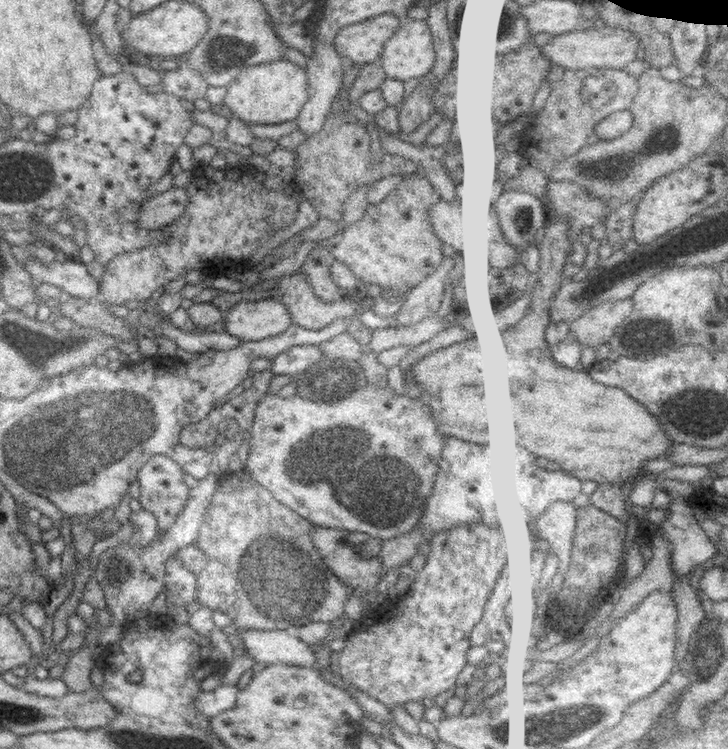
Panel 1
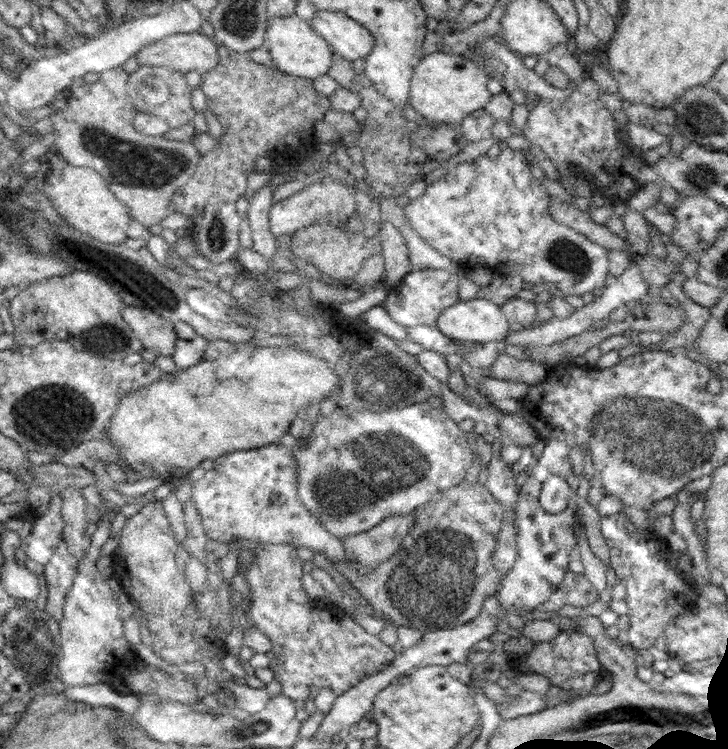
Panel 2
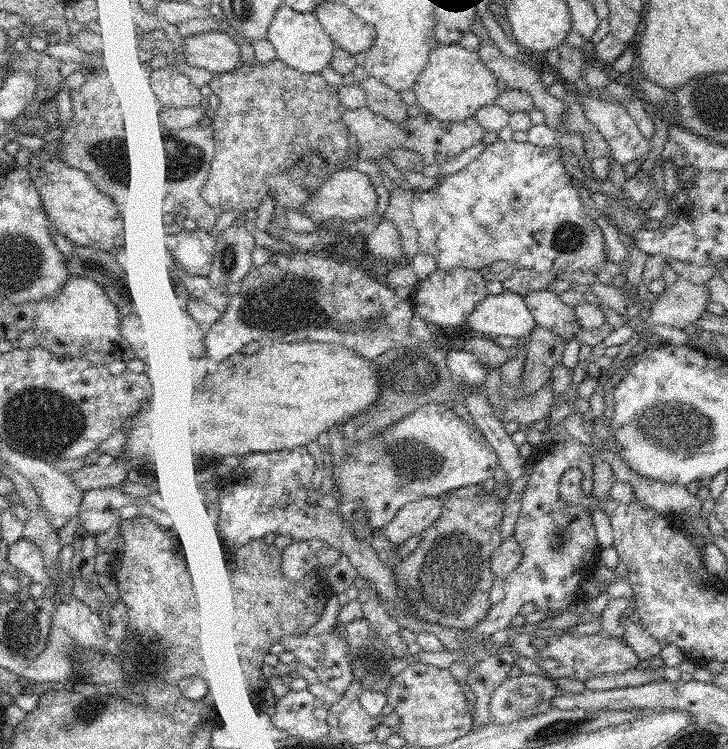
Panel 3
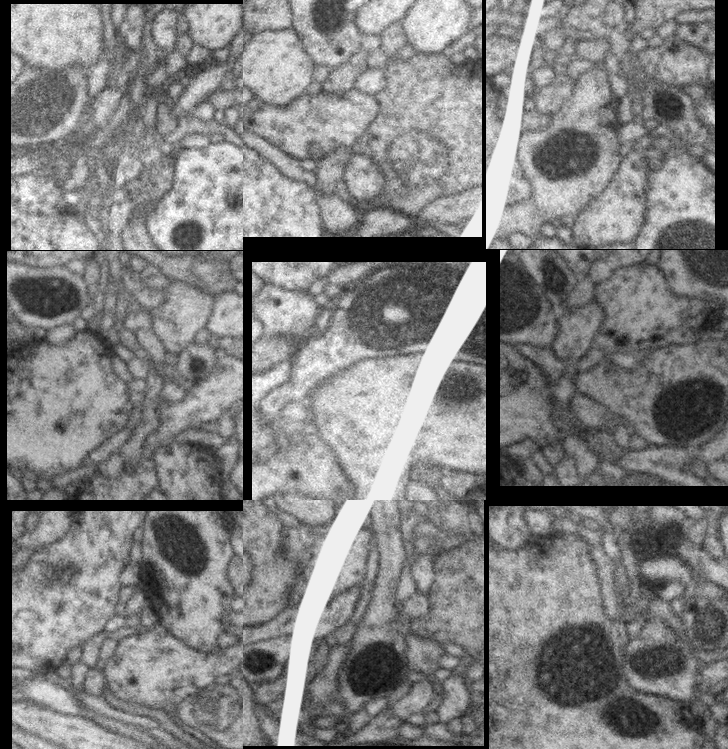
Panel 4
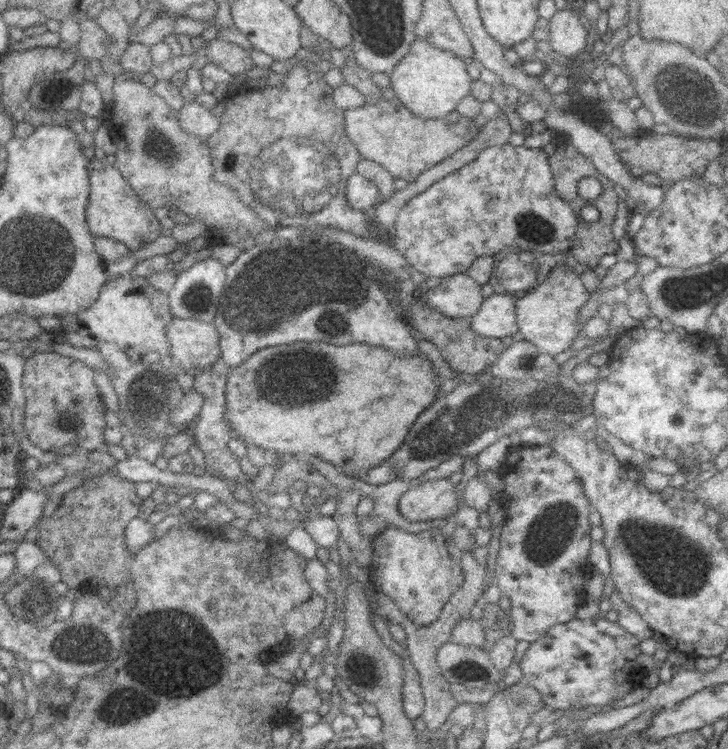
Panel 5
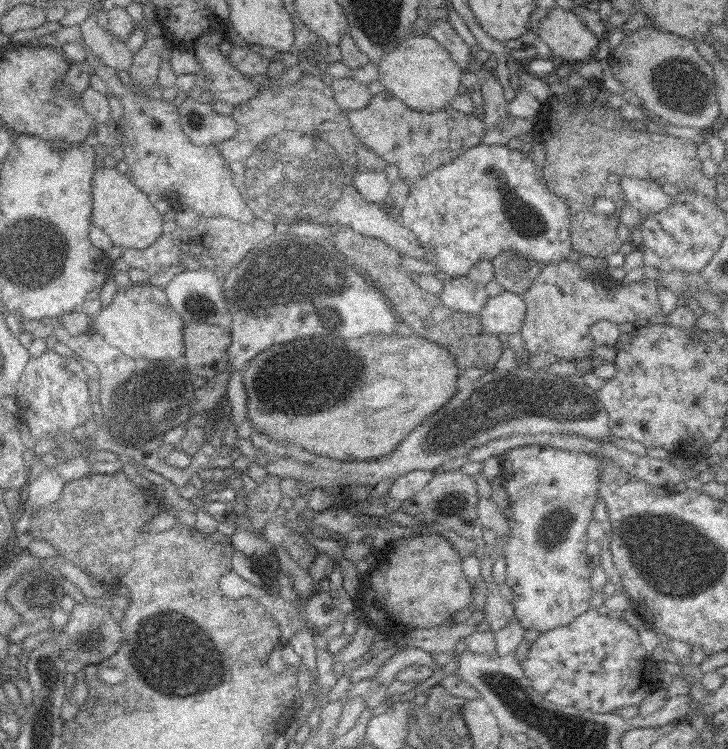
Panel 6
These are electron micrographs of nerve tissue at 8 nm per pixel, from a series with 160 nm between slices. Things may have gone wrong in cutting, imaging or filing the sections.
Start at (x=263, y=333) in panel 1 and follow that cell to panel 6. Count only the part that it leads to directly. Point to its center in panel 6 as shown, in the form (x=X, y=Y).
(x=503, y=314)

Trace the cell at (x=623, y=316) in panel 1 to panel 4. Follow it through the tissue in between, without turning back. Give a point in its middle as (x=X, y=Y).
(x=578, y=326)

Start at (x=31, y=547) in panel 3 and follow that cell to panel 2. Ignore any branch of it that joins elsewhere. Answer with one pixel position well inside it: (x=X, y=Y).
(x=48, y=529)

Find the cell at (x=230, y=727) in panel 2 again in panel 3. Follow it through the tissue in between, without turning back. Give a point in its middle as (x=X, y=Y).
(x=294, y=713)

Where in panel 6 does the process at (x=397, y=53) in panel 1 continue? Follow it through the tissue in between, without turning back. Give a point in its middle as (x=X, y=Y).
(x=257, y=15)

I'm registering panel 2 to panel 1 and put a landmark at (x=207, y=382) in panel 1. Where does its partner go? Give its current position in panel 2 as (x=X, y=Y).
(x=505, y=382)

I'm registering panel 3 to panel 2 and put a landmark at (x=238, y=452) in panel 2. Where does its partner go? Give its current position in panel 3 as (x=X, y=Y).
(x=255, y=448)

